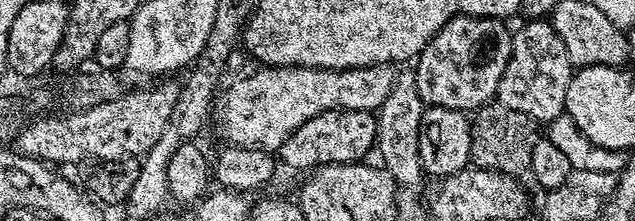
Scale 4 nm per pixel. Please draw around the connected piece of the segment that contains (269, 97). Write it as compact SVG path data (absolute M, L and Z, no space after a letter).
M276 65L274 67L259 67L256 73L251 73L248 77L243 77L227 94L223 97L223 102L218 102L217 113L219 109L219 129L223 132L223 137L235 147L244 149L265 149L268 151L277 151L281 147L281 143L285 143L285 139L297 131L297 127L301 127L301 123L305 123L310 117L321 115L330 109L356 109L357 111L365 111L366 109L378 111L385 103L385 99L389 95L389 91L395 86L397 76L396 70L391 65L370 65L369 67L357 67L356 69L310 69L309 67L301 67L300 65Z

